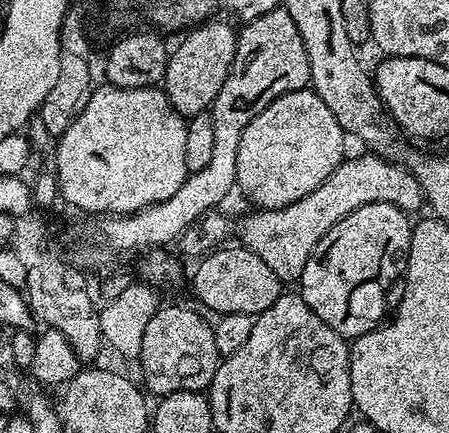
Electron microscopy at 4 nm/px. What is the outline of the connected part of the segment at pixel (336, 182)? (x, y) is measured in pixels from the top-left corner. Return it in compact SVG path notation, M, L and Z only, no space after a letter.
M363 152L357 158L345 157L344 161L322 180L314 192L302 196L302 200L294 200L294 204L283 206L277 210L257 209L256 214L248 214L240 223L235 223L234 234L237 234L239 245L257 254L263 262L279 276L281 283L299 283L302 268L306 268L306 260L310 260L310 252L350 212L362 208L366 204L394 204L405 212L413 212L425 205L424 193L414 180L414 176L406 167L379 154Z

